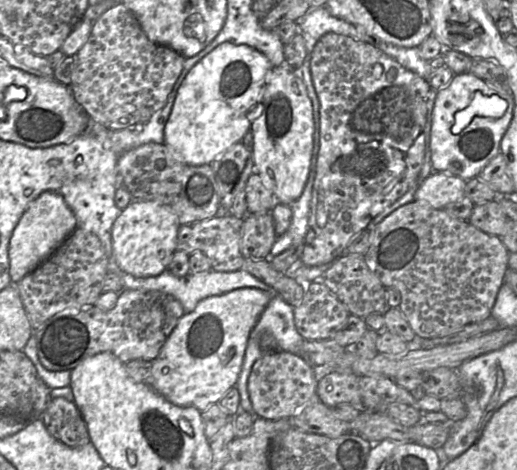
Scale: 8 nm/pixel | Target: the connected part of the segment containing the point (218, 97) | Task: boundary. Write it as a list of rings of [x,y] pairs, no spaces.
[[[224,42],[214,48],[210,53],[204,56],[196,63],[186,75],[176,95],[169,119],[164,130],[164,144],[168,147],[172,155],[178,161],[190,166],[201,166],[211,164],[234,144],[242,142],[243,137],[250,131],[251,122],[255,115],[258,115],[257,108],[263,101],[263,83],[268,71],[273,68],[273,65],[268,58],[260,51],[248,45],[236,45],[231,42]]]

